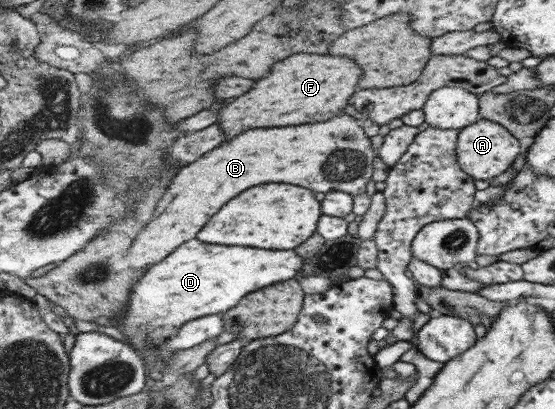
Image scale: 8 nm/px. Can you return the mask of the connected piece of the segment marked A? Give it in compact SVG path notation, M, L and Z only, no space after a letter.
M480 118L476 124L461 129L459 134L457 154L462 170L478 182L484 182L502 174L512 164L512 160L518 156L518 152L520 152L520 146L516 138L512 138L506 127L500 123Z

